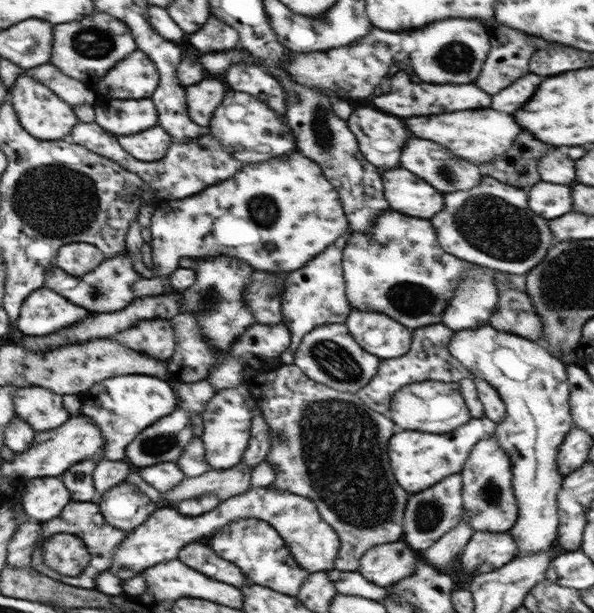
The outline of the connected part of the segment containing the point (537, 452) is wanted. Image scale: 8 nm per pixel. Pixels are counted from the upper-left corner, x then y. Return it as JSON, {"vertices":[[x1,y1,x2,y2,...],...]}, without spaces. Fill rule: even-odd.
{"vertices":[[489,324,454,331,448,345,451,356,466,367,471,377,491,384,505,404,505,418,498,423,494,437,507,452,513,470,513,494,519,513,508,533,517,544,517,556,543,551,559,536,557,501,566,475,557,468,557,453,565,435,574,427,565,363,543,347]]}

